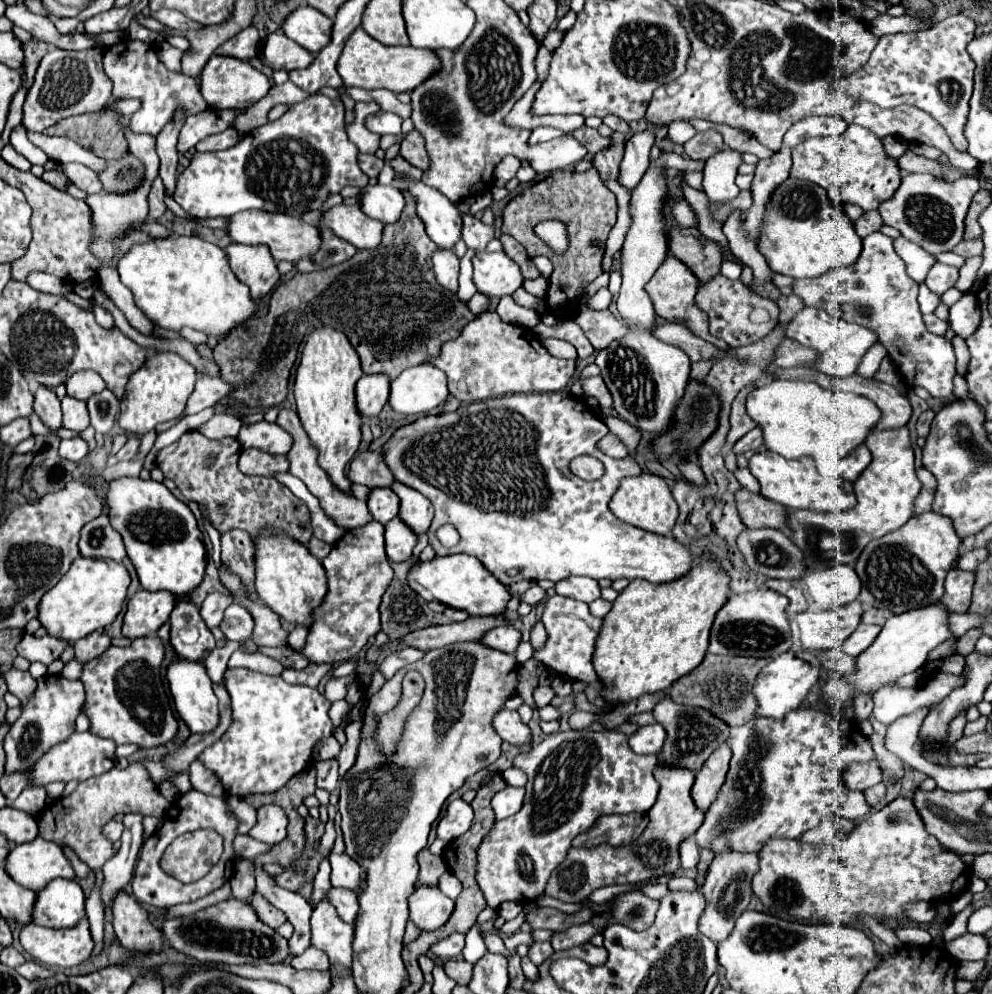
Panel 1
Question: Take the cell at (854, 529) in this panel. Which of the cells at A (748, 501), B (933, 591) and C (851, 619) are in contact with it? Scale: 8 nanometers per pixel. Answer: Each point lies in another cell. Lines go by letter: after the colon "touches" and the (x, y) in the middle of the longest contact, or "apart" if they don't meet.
A: touches (786, 521)
B: touches (881, 536)
C: apart

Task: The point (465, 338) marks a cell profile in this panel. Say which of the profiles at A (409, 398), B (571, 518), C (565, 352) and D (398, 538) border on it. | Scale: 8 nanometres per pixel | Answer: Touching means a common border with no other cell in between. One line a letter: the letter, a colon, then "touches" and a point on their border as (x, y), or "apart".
A: touches (443, 372)
B: touches (515, 393)
C: touches (553, 355)
D: apart

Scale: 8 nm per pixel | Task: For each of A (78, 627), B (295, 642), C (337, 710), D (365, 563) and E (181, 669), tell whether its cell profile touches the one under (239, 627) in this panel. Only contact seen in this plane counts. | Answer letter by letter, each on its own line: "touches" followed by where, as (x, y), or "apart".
A: apart
B: apart
C: apart
D: apart
E: apart

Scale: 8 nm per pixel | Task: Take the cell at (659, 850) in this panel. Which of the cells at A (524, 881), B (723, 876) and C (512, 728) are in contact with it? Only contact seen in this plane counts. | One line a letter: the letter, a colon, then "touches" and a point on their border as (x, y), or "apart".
A: touches (658, 787)
B: apart
C: apart

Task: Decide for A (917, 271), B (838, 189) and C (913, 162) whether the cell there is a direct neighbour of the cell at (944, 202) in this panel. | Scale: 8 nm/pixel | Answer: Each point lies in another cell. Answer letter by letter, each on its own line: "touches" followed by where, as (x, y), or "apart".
A: touches (918, 245)
B: touches (892, 194)
C: touches (927, 173)

